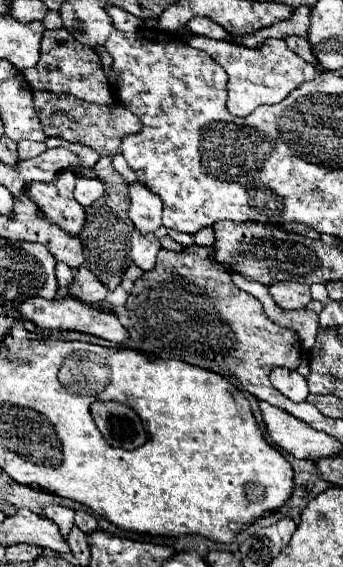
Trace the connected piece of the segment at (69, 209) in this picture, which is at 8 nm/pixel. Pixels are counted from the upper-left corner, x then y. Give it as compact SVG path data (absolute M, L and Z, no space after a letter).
M59 171L49 185L33 181L29 185L29 199L47 215L49 223L55 223L71 235L79 235L85 223L85 209L73 197L75 175L71 171Z

